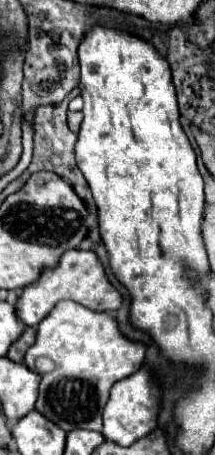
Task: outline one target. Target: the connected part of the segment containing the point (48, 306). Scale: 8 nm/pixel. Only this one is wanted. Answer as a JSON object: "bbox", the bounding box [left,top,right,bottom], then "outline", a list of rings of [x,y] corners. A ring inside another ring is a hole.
{"bbox":[17,249,123,327],"outline":[[[83,249],[67,251],[55,269],[45,269],[41,273],[39,281],[25,287],[17,301],[17,315],[23,323],[33,327],[51,313],[55,303],[59,303],[63,299],[71,299],[93,311],[117,311],[123,303],[121,293],[109,283],[105,269],[103,269],[99,257],[95,255],[95,251],[83,251]]]}

